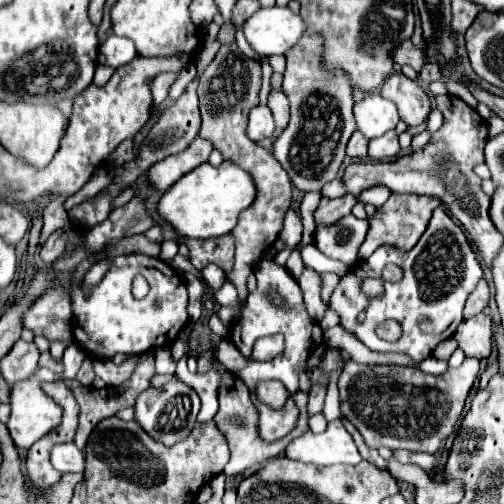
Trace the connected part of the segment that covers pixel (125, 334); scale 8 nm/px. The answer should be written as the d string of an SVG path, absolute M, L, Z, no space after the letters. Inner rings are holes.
M145 254L117 256L89 298L83 298L81 290L75 290L73 294L73 338L79 348L97 358L113 358L115 354L135 352L143 354L171 344L179 338L187 322L185 284L163 260ZM137 274L145 276L149 282L149 294L143 300L135 300L131 294L131 280ZM155 300L161 302L159 308L155 308Z

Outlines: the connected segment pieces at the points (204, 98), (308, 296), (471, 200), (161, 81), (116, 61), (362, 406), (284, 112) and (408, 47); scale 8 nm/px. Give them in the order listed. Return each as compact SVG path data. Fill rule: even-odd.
M237 42L221 46L215 60L207 66L207 70L199 80L199 100L201 100L201 116L203 116L203 126L199 136L209 138L225 160L231 160L241 168L245 168L253 176L257 186L257 198L253 206L241 212L239 224L231 232L235 240L235 262L233 268L225 272L225 276L235 284L239 292L239 308L241 304L245 304L247 298L247 278L251 276L259 260L265 256L265 252L279 238L285 210L291 204L289 176L267 148L257 146L245 134L249 110L259 104L259 88L261 88L261 64L253 58L241 56L237 52Z
M303 268L303 274L299 276L299 286L303 290L303 304L307 308L307 312L313 316L313 320L321 322L323 314L325 314L325 304L321 300L321 276L311 270L311 268Z
M445 94L437 96L437 108L443 112L445 122L443 126L431 136L429 144L417 152L401 156L393 162L353 162L345 168L343 184L349 194L359 196L363 190L373 186L387 186L391 192L397 194L419 194L419 196L437 196L447 208L453 218L469 232L473 246L481 252L487 266L499 252L503 244L501 232L493 228L489 220L489 202L491 198L481 192L481 178L473 172L473 166L483 162L483 148L489 140L487 122L467 106L461 98Z
M165 72L165 74L159 74L151 80L151 94L153 94L153 112L159 110L159 106L163 104L163 100L167 98L167 90L169 86L175 82L177 74L175 72Z
M111 34L107 38L107 42L103 42L99 48L99 62L113 66L113 68L129 64L135 56L137 56L135 44L133 44L133 40L125 38L125 36Z
M465 358L459 368L447 368L441 376L423 374L417 366L395 366L395 364L359 364L355 360L347 360L343 374L339 378L339 396L343 416L361 432L365 444L369 448L387 446L391 450L409 450L409 452L427 452L437 454L441 444L455 432L461 422L467 396L479 376L479 360Z
M271 90L267 104L269 104L271 112L273 112L277 130L281 132L281 130L287 126L287 122L289 122L289 100L287 100L287 96L283 94L283 90Z
M405 40L405 42L401 42L397 48L393 48L391 56L393 56L393 62L395 62L395 64L399 64L399 66L409 64L409 66L413 66L417 72L419 72L421 66L425 64L425 54L423 54L419 48L415 48L411 40Z

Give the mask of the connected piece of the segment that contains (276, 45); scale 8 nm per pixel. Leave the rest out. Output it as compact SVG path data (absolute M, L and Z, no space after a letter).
M287 6L261 8L243 24L245 38L259 56L285 56L303 38L305 30L305 20Z

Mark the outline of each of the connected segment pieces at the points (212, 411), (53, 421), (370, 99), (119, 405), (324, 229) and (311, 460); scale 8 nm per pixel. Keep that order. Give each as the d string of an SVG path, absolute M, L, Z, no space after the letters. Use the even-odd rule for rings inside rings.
M183 360L177 364L177 378L183 380L185 384L193 386L195 392L199 392L199 398L201 398L201 410L199 410L199 416L197 420L205 422L205 420L211 420L215 414L217 414L217 408L219 408L219 388L223 384L223 364L221 362L213 362L211 370L199 374L191 374L187 370L187 364L183 364Z
M39 368L29 380L21 380L11 386L11 416L9 416L7 428L17 448L27 450L31 444L35 444L39 438L49 434L61 422L61 408L41 388L43 382L53 382L57 378L59 376L53 374L51 370Z
M371 92L355 104L355 120L357 130L371 140L393 130L399 122L399 112L391 100L385 100L379 92Z
M147 353L147 356L141 360L139 368L135 370L135 374L133 374L129 380L125 380L125 384L121 384L121 386L117 386L117 388L109 388L109 386L107 386L107 388L97 390L97 388L93 388L93 386L81 386L77 380L67 380L67 378L63 378L63 382L71 388L75 400L77 400L77 404L79 404L79 408L81 408L81 412L79 412L79 426L77 426L77 434L75 434L75 440L73 440L73 442L77 444L77 448L85 450L87 438L91 436L93 428L95 428L101 420L111 418L111 416L115 416L119 410L133 406L133 404L137 402L137 396L151 386L151 378L155 374L155 358L152 355L153 353Z
M349 214L331 226L317 226L313 244L325 256L341 260L345 266L353 266L357 262L357 250L365 240L367 228L367 220L359 220Z
M341 420L329 422L327 430L321 434L305 432L295 438L287 450L287 458L307 462L307 464L359 464L363 458L357 452L357 446L349 432L343 428Z

